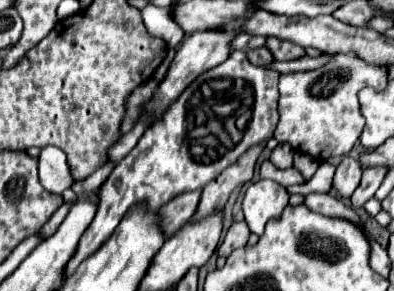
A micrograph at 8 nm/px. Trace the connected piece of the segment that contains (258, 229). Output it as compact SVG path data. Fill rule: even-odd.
M258 180L254 182L242 200L244 220L252 234L262 236L266 224L278 216L282 216L288 206L288 192L274 180Z

